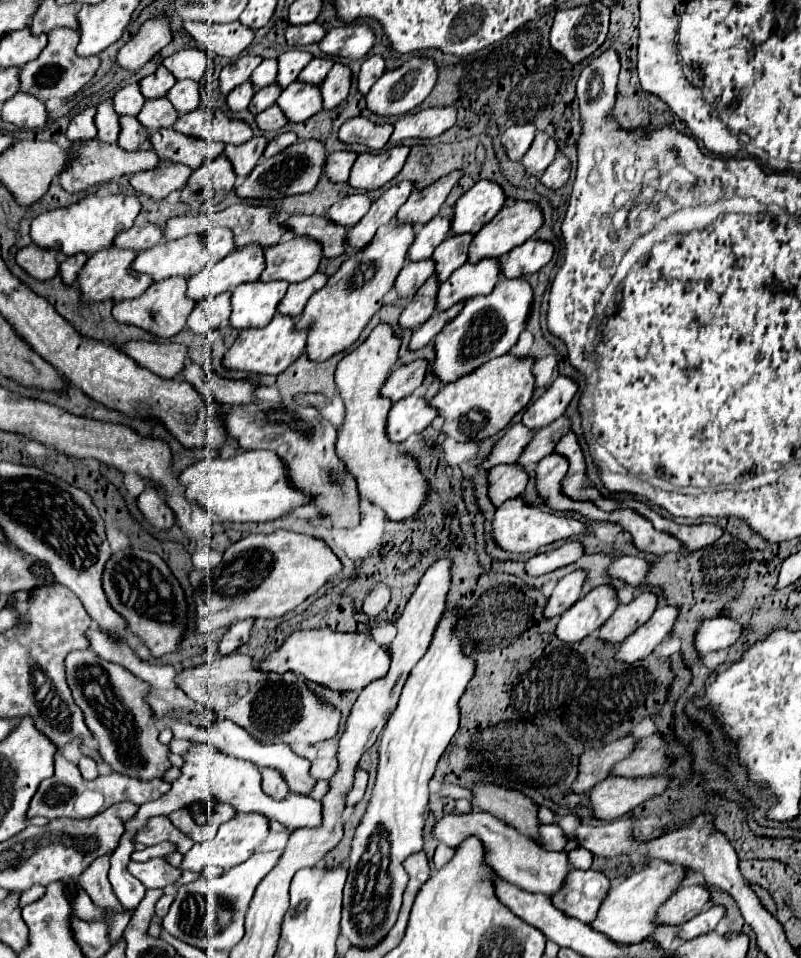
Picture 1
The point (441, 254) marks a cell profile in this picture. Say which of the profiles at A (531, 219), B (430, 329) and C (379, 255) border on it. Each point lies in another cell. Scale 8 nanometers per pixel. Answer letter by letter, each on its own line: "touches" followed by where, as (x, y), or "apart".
A: touches (468, 247)
B: apart
C: apart

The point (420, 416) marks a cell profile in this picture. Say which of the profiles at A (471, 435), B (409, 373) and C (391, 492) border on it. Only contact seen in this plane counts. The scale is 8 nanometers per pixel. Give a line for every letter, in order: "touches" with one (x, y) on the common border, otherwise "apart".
A: touches (433, 407)
B: touches (403, 397)
C: touches (385, 427)

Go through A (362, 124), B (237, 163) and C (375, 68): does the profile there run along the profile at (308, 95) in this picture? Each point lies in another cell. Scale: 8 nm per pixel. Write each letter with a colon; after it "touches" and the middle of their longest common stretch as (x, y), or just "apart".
A: apart
B: apart
C: apart

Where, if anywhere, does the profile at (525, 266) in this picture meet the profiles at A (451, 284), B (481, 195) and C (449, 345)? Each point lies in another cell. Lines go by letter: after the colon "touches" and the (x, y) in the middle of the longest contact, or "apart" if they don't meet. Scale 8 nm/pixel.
A: touches (499, 268)
B: apart
C: touches (513, 278)

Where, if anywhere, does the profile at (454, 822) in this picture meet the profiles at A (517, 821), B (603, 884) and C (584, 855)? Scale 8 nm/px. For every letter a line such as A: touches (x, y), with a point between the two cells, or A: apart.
A: touches (503, 821)
B: touches (563, 885)
C: touches (568, 861)

